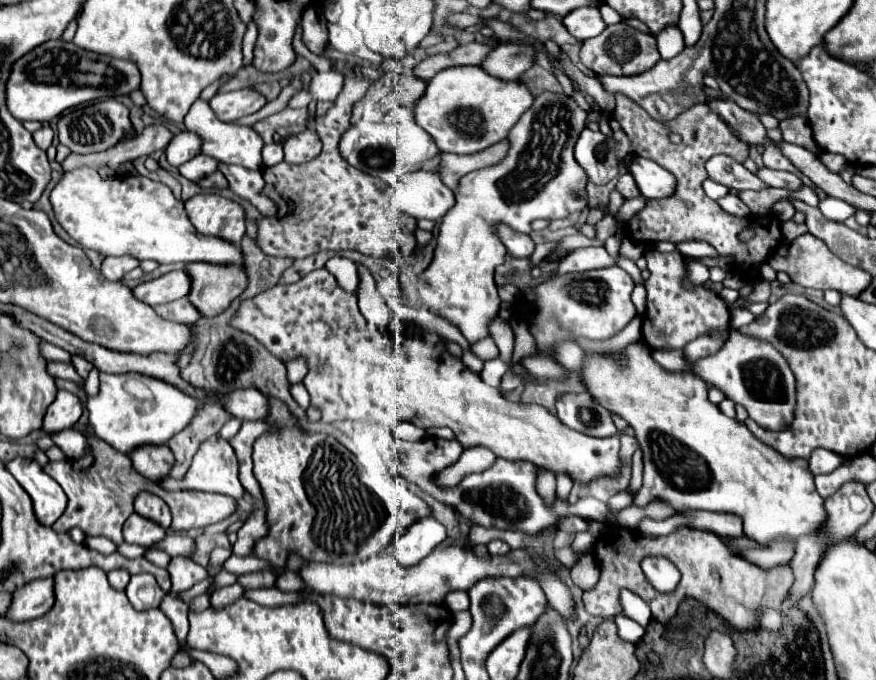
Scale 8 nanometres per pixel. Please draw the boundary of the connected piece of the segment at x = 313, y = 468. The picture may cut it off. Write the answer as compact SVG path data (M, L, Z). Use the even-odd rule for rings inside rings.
M267 396L267 400L269 400L269 414L265 422L271 422L275 428L257 438L253 444L253 474L263 490L269 532L267 536L257 541L253 555L269 562L271 570L239 576L239 584L245 590L274 586L276 581L274 571L285 566L291 552L297 552L305 562L339 562L339 564L361 562L371 554L381 554L391 546L397 534L401 534L407 526L411 526L411 522L417 522L419 518L431 514L429 506L419 496L409 492L405 486L397 486L389 474L385 476L385 480L381 478L369 484L363 466L343 444L339 444L329 434L315 434L303 430L293 418L293 414L289 414L289 408L283 402L271 396Z

